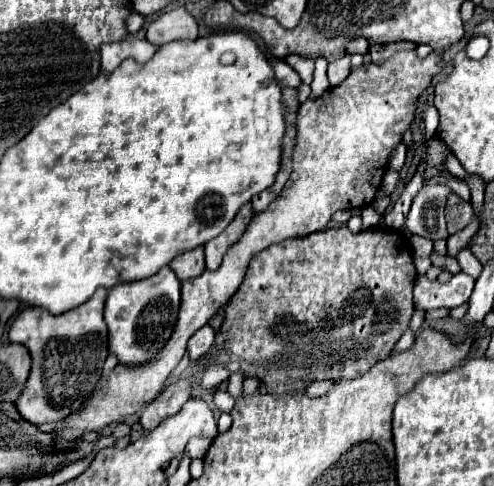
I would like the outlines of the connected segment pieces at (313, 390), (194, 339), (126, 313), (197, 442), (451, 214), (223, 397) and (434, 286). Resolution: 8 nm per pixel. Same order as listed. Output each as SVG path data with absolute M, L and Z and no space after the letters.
M315 382L307 388L307 396L319 398L319 396L325 396L331 388L333 388L333 382Z
M207 324L207 326L203 326L201 330L197 330L197 332L191 336L189 346L187 346L189 358L191 358L191 360L201 358L205 352L209 352L209 348L213 346L213 342L215 342L215 332L213 332L213 328Z
M165 266L155 276L135 282L123 282L109 290L105 302L105 322L109 328L109 352L113 352L123 364L141 364L153 358L163 346L163 336L169 340L181 298L181 282L175 272Z
M195 438L195 440L191 440L189 446L185 448L185 454L187 454L189 458L203 458L203 456L207 454L209 446L211 446L209 438Z
M451 192L447 196L447 204L445 204L445 218L447 218L447 230L449 234L455 234L459 230L463 230L473 216L473 208L469 202L463 202L457 198L455 192Z
M217 390L217 392L213 394L213 404L215 404L215 406L221 410L221 412L231 412L231 410L233 410L235 400L231 398L231 394L229 394L229 392Z
M459 272L445 284L427 280L427 276L419 276L415 282L415 308L433 310L463 306L473 292L473 284L475 280L463 272Z

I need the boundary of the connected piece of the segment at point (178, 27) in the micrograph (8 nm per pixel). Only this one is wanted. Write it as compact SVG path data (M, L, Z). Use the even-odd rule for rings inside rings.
M183 6L175 8L175 10L167 10L149 24L147 38L155 46L169 44L177 38L193 40L193 38L197 38L197 22Z

